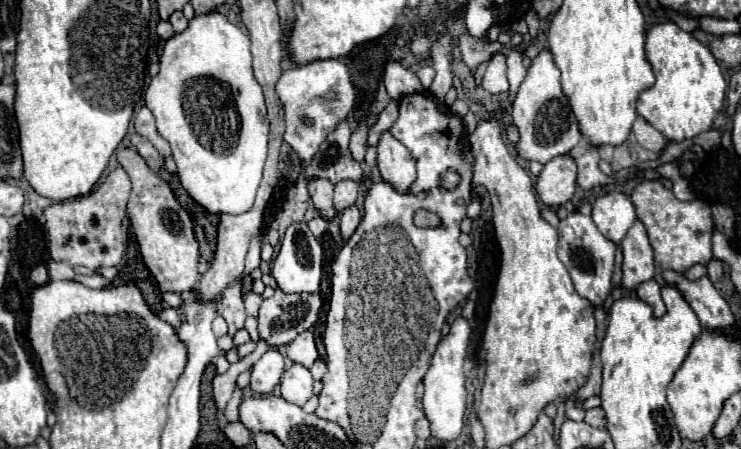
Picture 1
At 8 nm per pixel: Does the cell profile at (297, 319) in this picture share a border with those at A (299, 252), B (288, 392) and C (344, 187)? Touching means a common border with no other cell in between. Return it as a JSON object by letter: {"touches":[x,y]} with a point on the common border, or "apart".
{"A":{"touches":[296,292]},"B":"apart","C":"apart"}

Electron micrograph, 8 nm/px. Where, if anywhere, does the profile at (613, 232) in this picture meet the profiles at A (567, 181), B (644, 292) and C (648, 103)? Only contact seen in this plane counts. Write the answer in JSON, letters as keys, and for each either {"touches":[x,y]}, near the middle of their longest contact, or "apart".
{"A":"apart","B":"apart","C":"apart"}

